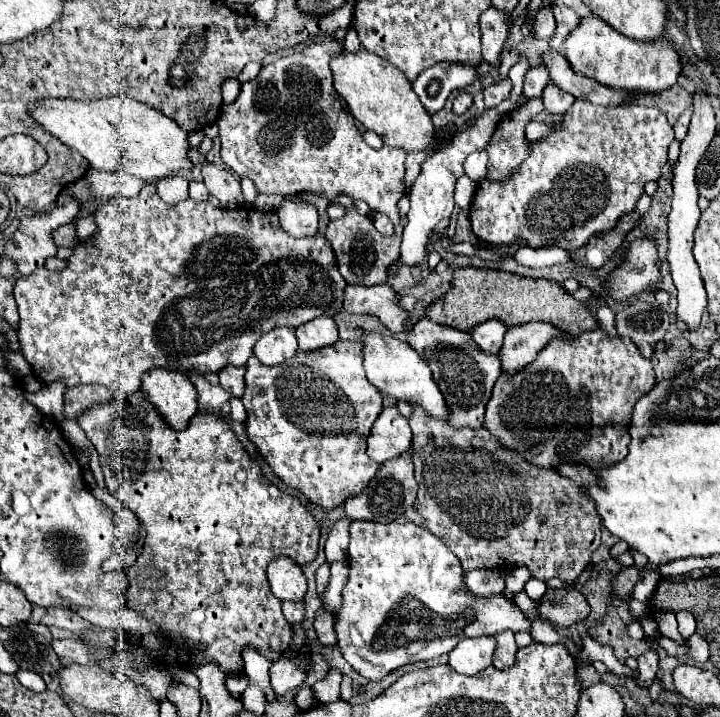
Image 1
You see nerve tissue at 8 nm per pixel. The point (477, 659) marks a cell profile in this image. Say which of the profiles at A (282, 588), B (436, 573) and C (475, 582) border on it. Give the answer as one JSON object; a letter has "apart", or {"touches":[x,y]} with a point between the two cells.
{"A":"apart","B":{"touches":[470,637]},"C":"apart"}

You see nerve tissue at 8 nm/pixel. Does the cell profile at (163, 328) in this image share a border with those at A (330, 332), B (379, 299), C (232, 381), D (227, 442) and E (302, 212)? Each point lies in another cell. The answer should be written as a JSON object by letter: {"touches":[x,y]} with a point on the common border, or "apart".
{"A":{"touches":[313,319]},"B":{"touches":[343,296]},"C":{"touches":[231,364]},"D":{"touches":[128,395]},"E":{"touches":[287,232]}}

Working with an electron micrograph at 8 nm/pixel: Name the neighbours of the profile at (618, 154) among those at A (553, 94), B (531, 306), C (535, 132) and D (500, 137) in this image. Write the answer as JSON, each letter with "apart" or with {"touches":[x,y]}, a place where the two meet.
{"A":{"touches":[569,107]},"B":"apart","C":{"touches":[549,134]},"D":{"touches":[517,168]}}

